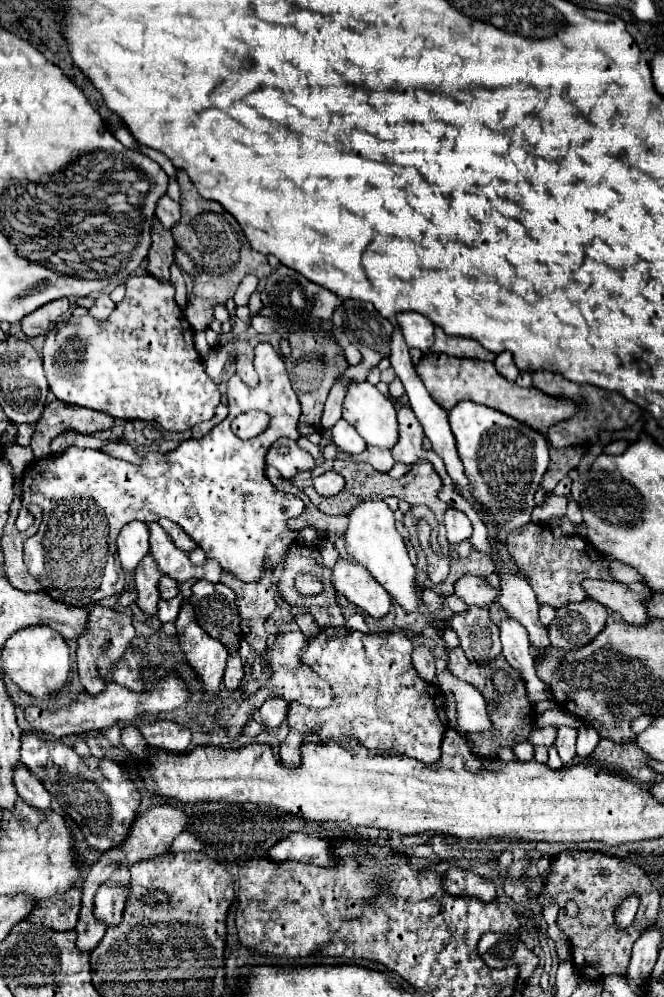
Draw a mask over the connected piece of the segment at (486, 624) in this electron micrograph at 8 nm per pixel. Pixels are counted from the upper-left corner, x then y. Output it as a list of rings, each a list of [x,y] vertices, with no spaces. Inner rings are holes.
[[[469,608],[465,614],[451,618],[451,628],[457,632],[461,648],[469,662],[489,664],[501,654],[499,628],[491,624],[487,608]]]

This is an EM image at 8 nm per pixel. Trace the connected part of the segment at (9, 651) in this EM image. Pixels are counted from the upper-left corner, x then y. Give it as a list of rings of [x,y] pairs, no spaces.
[[[29,626],[21,628],[13,634],[3,648],[1,656],[1,670],[27,694],[37,700],[51,700],[65,690],[71,662],[69,662],[69,646],[65,638],[49,626]]]

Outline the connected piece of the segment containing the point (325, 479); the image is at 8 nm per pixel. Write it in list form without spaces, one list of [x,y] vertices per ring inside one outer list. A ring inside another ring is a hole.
[[[331,470],[331,472],[319,474],[319,476],[313,480],[313,486],[315,486],[317,494],[321,494],[321,496],[335,496],[335,494],[339,494],[339,492],[343,490],[345,480],[343,480],[341,474],[337,474],[337,472]]]

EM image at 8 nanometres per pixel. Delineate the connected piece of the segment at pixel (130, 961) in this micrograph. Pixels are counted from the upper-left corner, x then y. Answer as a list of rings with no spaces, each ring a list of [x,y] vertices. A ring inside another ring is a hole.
[[[165,852],[161,856],[151,856],[139,860],[139,874],[133,874],[133,896],[125,908],[123,920],[117,926],[107,928],[101,944],[91,952],[91,968],[97,972],[127,972],[127,970],[189,970],[189,968],[221,968],[221,960],[225,958],[225,936],[227,936],[227,912],[235,902],[233,878],[223,864],[217,860],[199,854],[199,852]],[[151,890],[161,890],[167,894],[161,902],[145,902],[145,896]]]

